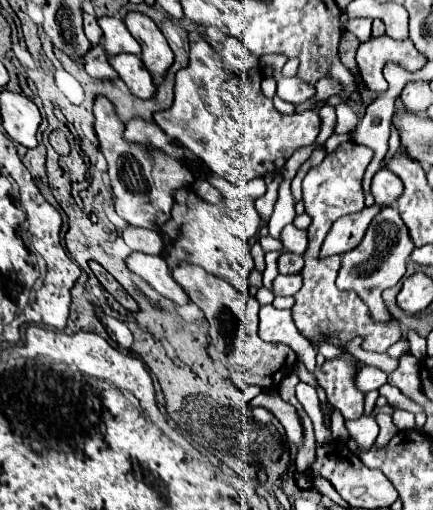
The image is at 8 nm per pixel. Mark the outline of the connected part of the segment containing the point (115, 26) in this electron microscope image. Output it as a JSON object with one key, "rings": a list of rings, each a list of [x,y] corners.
{"rings":[[[102,17],[98,19],[102,31],[104,31],[104,49],[108,55],[120,55],[120,53],[134,53],[140,55],[140,45],[138,41],[130,35],[126,29],[124,21],[118,17]]]}

